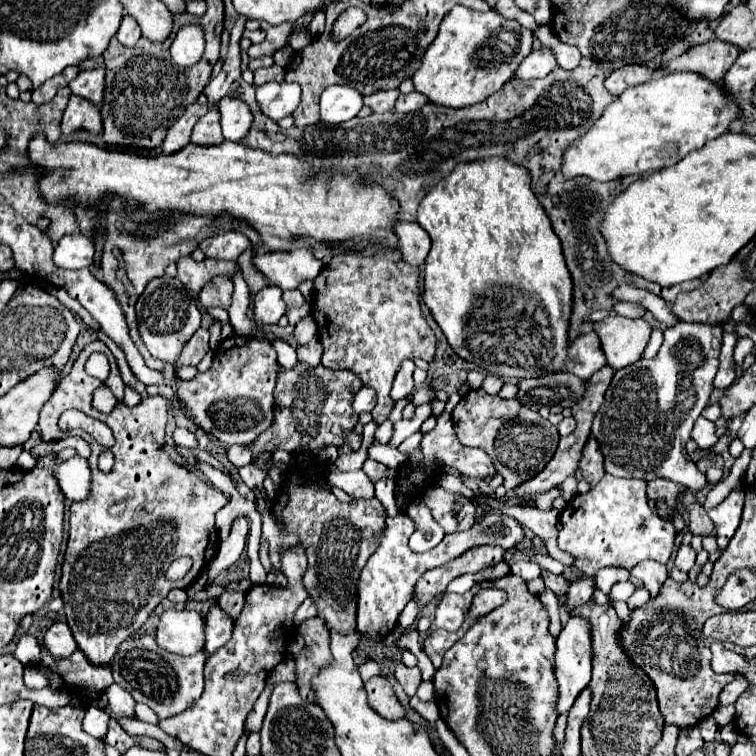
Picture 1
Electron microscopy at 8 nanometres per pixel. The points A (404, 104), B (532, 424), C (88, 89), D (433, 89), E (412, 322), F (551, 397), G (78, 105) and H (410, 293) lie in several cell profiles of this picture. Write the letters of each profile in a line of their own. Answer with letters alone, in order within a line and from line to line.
A
B
C
D
E H
F
G

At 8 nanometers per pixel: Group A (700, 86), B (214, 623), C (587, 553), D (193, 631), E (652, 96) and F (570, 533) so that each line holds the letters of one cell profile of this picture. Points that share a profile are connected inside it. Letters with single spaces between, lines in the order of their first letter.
A E
B
C F
D

